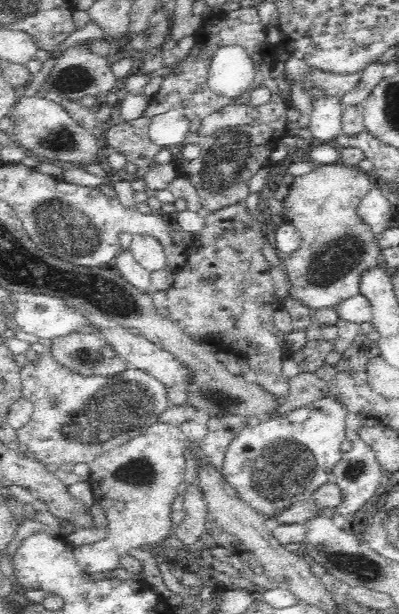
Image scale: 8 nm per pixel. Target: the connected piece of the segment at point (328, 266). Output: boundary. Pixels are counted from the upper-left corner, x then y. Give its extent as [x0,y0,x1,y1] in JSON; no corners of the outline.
[281,164,383,310]

